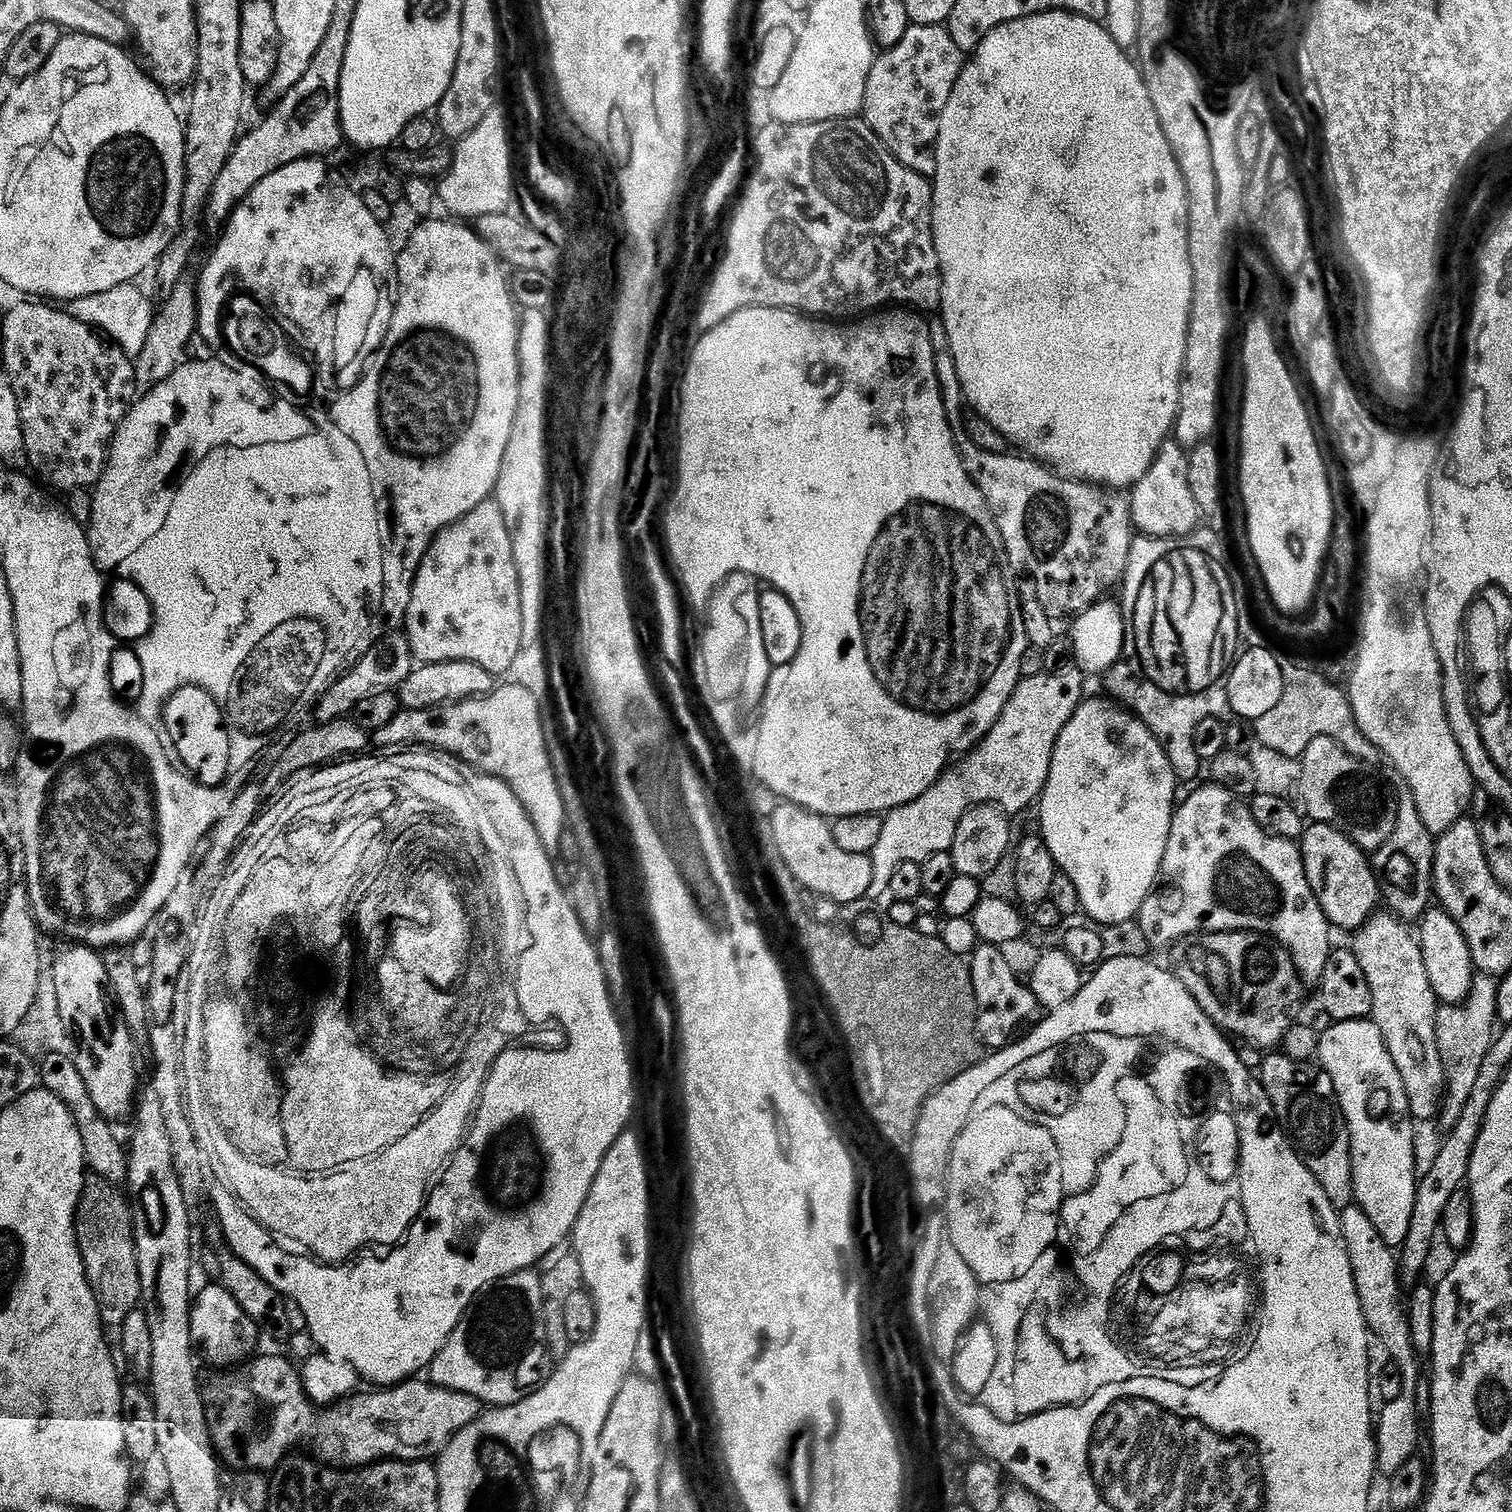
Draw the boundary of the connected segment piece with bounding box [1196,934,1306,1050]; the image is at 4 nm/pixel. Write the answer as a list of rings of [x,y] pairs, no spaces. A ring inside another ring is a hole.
[[[1263,934],[1260,960],[1264,960],[1264,966],[1268,966],[1270,970],[1276,970],[1276,978],[1272,978],[1270,982],[1266,982],[1262,986],[1244,988],[1244,992],[1248,992],[1248,996],[1244,998],[1244,1002],[1236,1002],[1238,1010],[1234,1010],[1234,1008],[1226,1010],[1226,1006],[1212,1006],[1210,1002],[1206,1002],[1202,998],[1197,998],[1196,1001],[1217,1028],[1228,1026],[1227,1035],[1229,1037],[1237,1036],[1238,1039],[1245,1040],[1246,1043],[1253,1044],[1256,1048],[1276,1050],[1283,1045],[1284,1036],[1294,1023],[1292,1011],[1296,1008],[1296,996],[1302,995],[1306,988],[1296,974],[1296,967],[1289,952]],[[1252,994],[1258,994],[1256,1004],[1252,1002],[1252,998],[1254,998]],[[1254,1006],[1256,1006],[1256,1010],[1254,1010]],[[1236,1012],[1240,1012],[1240,1014],[1236,1014]]]

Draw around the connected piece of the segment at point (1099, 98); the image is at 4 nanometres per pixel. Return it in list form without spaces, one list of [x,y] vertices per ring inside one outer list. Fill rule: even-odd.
[[[1039,12],[1039,13],[1038,13],[1038,14],[1034,14],[1034,15],[1033,15],[1033,16],[1023,16],[1023,17],[1022,17],[1022,18],[1018,18],[1018,19],[1017,19],[1017,20],[1015,20],[1015,21],[1014,21],[1014,22],[1006,22],[1006,23],[1005,23],[1005,24],[1003,24],[1003,25],[1002,25],[1002,26],[998,26],[998,27],[997,27],[997,28],[995,28],[995,29],[994,29],[994,30],[990,30],[990,31],[989,31],[989,32],[987,32],[987,33],[985,33],[985,34],[984,34],[984,41],[983,41],[983,42],[981,42],[981,44],[979,44],[979,46],[978,46],[978,47],[977,47],[977,48],[976,48],[976,51],[975,51],[975,52],[973,52],[973,53],[971,53],[971,56],[970,56],[970,59],[969,59],[969,60],[968,60],[968,61],[967,61],[967,63],[965,63],[965,66],[964,66],[964,68],[963,68],[963,69],[962,69],[962,71],[960,71],[960,77],[959,77],[959,78],[958,78],[958,82],[957,82],[957,83],[956,83],[956,85],[955,85],[955,86],[954,86],[954,90],[953,90],[953,91],[952,91],[952,93],[951,93],[951,94],[950,94],[950,98],[949,98],[949,99],[948,99],[948,101],[947,101],[947,102],[946,102],[946,106],[945,106],[945,107],[944,107],[944,109],[943,109],[943,110],[942,110],[942,114],[941,114],[941,115],[940,115],[940,129],[939,129],[939,130],[938,130],[938,138],[937,138],[937,139],[936,139],[936,147],[935,147],[935,149],[934,149],[934,175],[933,175],[933,176],[932,176],[932,177],[931,177],[931,180],[930,180],[930,183],[931,183],[931,185],[932,185],[932,206],[931,206],[931,209],[932,209],[932,237],[933,237],[933,238],[934,238],[934,246],[935,246],[935,250],[936,250],[936,253],[937,253],[937,254],[938,254],[938,262],[939,262],[939,263],[940,263],[940,307],[939,307],[939,309],[938,309],[938,317],[939,317],[939,316],[940,316],[940,320],[941,320],[941,322],[942,322],[942,323],[944,323],[944,336],[945,336],[945,338],[946,338],[946,339],[948,339],[948,352],[949,352],[949,354],[950,354],[950,355],[952,355],[952,364],[953,364],[953,366],[954,366],[954,367],[956,367],[956,380],[957,380],[957,382],[958,382],[958,383],[960,383],[960,388],[961,388],[961,390],[962,390],[962,391],[964,391],[964,396],[965,396],[965,398],[966,398],[966,399],[968,399],[968,404],[969,404],[969,406],[970,406],[970,407],[972,407],[972,408],[973,408],[973,410],[974,410],[974,411],[976,411],[976,412],[977,412],[977,414],[978,414],[978,415],[980,415],[980,416],[981,416],[981,418],[982,418],[982,419],[984,419],[984,420],[985,420],[985,422],[986,422],[986,423],[988,423],[988,424],[989,424],[989,426],[990,426],[990,427],[992,427],[992,428],[993,428],[993,430],[994,430],[994,431],[996,431],[996,432],[997,432],[997,434],[998,434],[998,435],[1000,435],[1000,436],[1005,436],[1005,438],[1006,438],[1006,439],[1008,439],[1008,440],[1009,440],[1009,442],[1010,442],[1010,443],[1012,443],[1012,444],[1013,444],[1013,446],[1014,446],[1014,447],[1016,447],[1016,448],[1013,448],[1013,449],[1016,449],[1016,450],[1019,450],[1019,451],[1020,451],[1020,452],[1021,452],[1021,453],[1024,453],[1024,454],[1027,454],[1027,455],[1028,455],[1028,456],[1029,456],[1029,457],[1031,457],[1031,459],[1033,459],[1033,460],[1035,460],[1035,461],[1037,461],[1037,462],[1039,462],[1039,463],[1041,463],[1041,464],[1043,464],[1043,465],[1045,465],[1045,466],[1047,466],[1047,467],[1049,467],[1049,468],[1051,468],[1051,469],[1052,469],[1052,471],[1053,471],[1053,472],[1055,472],[1055,473],[1057,473],[1057,474],[1059,474],[1059,475],[1061,475],[1061,476],[1063,476],[1063,477],[1065,477],[1065,478],[1067,478],[1067,479],[1069,479],[1069,480],[1079,480],[1079,481],[1081,481],[1081,482],[1087,482],[1087,483],[1089,483],[1089,484],[1094,484],[1094,485],[1097,485],[1097,486],[1103,486],[1103,487],[1104,487],[1104,488],[1105,488],[1105,489],[1108,489],[1108,490],[1120,490],[1120,489],[1116,489],[1116,488],[1124,488],[1124,490],[1128,490],[1128,489],[1131,489],[1131,487],[1132,487],[1132,485],[1134,485],[1134,484],[1137,484],[1137,482],[1138,482],[1138,481],[1139,481],[1139,480],[1141,480],[1141,478],[1142,478],[1142,477],[1144,477],[1144,476],[1145,476],[1145,475],[1146,475],[1146,473],[1148,473],[1148,467],[1150,467],[1150,466],[1151,466],[1151,465],[1152,465],[1152,462],[1153,462],[1153,460],[1154,460],[1154,459],[1155,459],[1155,457],[1156,457],[1156,454],[1157,454],[1157,452],[1159,452],[1159,450],[1160,450],[1160,446],[1161,446],[1161,444],[1163,444],[1163,443],[1164,443],[1164,441],[1165,441],[1165,440],[1167,440],[1167,439],[1169,439],[1169,436],[1170,436],[1170,433],[1171,433],[1171,432],[1172,432],[1172,431],[1173,431],[1173,424],[1174,424],[1174,422],[1175,422],[1175,420],[1176,420],[1176,415],[1177,415],[1177,414],[1178,414],[1178,386],[1179,386],[1179,378],[1180,378],[1180,373],[1181,373],[1181,372],[1182,372],[1182,370],[1183,370],[1183,354],[1184,354],[1184,352],[1186,352],[1186,340],[1187,340],[1187,326],[1188,326],[1188,319],[1189,319],[1189,318],[1190,318],[1190,312],[1191,312],[1191,290],[1192,290],[1192,286],[1191,286],[1191,266],[1190,266],[1190,258],[1189,258],[1189,257],[1188,257],[1188,256],[1187,256],[1187,234],[1188,234],[1188,222],[1187,222],[1187,190],[1186,190],[1186,189],[1184,189],[1184,182],[1183,182],[1183,176],[1182,176],[1182,175],[1181,175],[1181,174],[1180,174],[1180,170],[1179,170],[1179,167],[1178,167],[1178,165],[1177,165],[1177,162],[1176,162],[1176,160],[1175,160],[1175,156],[1174,156],[1174,154],[1173,154],[1173,153],[1172,153],[1172,152],[1171,152],[1171,148],[1170,148],[1170,146],[1169,146],[1169,145],[1168,145],[1168,144],[1167,144],[1167,140],[1166,140],[1166,138],[1165,138],[1165,137],[1164,137],[1164,134],[1163,134],[1163,130],[1161,130],[1161,128],[1160,128],[1160,124],[1159,124],[1159,120],[1158,120],[1158,118],[1157,118],[1157,116],[1156,116],[1156,112],[1155,112],[1155,110],[1154,110],[1154,108],[1153,108],[1153,106],[1152,106],[1152,104],[1151,104],[1151,100],[1150,100],[1150,98],[1149,98],[1149,96],[1148,96],[1148,92],[1147,92],[1147,88],[1146,88],[1146,86],[1145,86],[1145,82],[1144,82],[1144,80],[1143,80],[1143,78],[1142,78],[1142,74],[1141,74],[1141,72],[1140,72],[1140,67],[1139,67],[1139,64],[1138,64],[1138,62],[1137,62],[1137,61],[1136,61],[1136,60],[1135,60],[1135,59],[1134,59],[1134,57],[1135,57],[1135,54],[1136,54],[1136,51],[1137,51],[1137,47],[1138,47],[1138,45],[1139,45],[1139,44],[1141,44],[1141,43],[1142,43],[1142,39],[1140,39],[1140,37],[1139,37],[1139,36],[1138,36],[1138,30],[1137,30],[1137,28],[1136,28],[1136,27],[1134,27],[1134,26],[1120,26],[1120,27],[1118,27],[1118,29],[1116,29],[1116,30],[1115,30],[1115,31],[1114,31],[1114,34],[1113,34],[1113,33],[1112,33],[1112,32],[1111,32],[1111,31],[1108,31],[1108,30],[1107,30],[1107,29],[1105,29],[1105,28],[1104,28],[1104,26],[1103,26],[1103,23],[1100,23],[1100,22],[1097,22],[1097,21],[1094,21],[1094,20],[1087,20],[1087,19],[1086,19],[1086,18],[1082,18],[1082,17],[1081,17],[1081,16],[1074,16],[1074,15],[1072,15],[1072,13],[1070,13],[1070,12]]]

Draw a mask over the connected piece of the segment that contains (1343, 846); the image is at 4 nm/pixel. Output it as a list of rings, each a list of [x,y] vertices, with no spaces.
[[[1309,823],[1298,840],[1304,860],[1310,890],[1316,895],[1324,917],[1333,929],[1355,933],[1372,919],[1381,903],[1380,888],[1369,857],[1349,836],[1344,836],[1329,824]]]

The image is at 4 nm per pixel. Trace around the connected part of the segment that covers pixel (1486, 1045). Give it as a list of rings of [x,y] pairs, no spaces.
[[[1476,974],[1472,978],[1472,988],[1460,1003],[1440,1006],[1436,1009],[1434,1048],[1438,1053],[1438,1064],[1446,1081],[1446,1091],[1438,1113],[1438,1124],[1441,1124],[1444,1130],[1452,1129],[1458,1122],[1462,1108],[1466,1105],[1477,1082],[1483,1059],[1492,1048],[1494,1033],[1498,1028],[1496,999],[1499,989],[1500,985],[1495,975]]]

